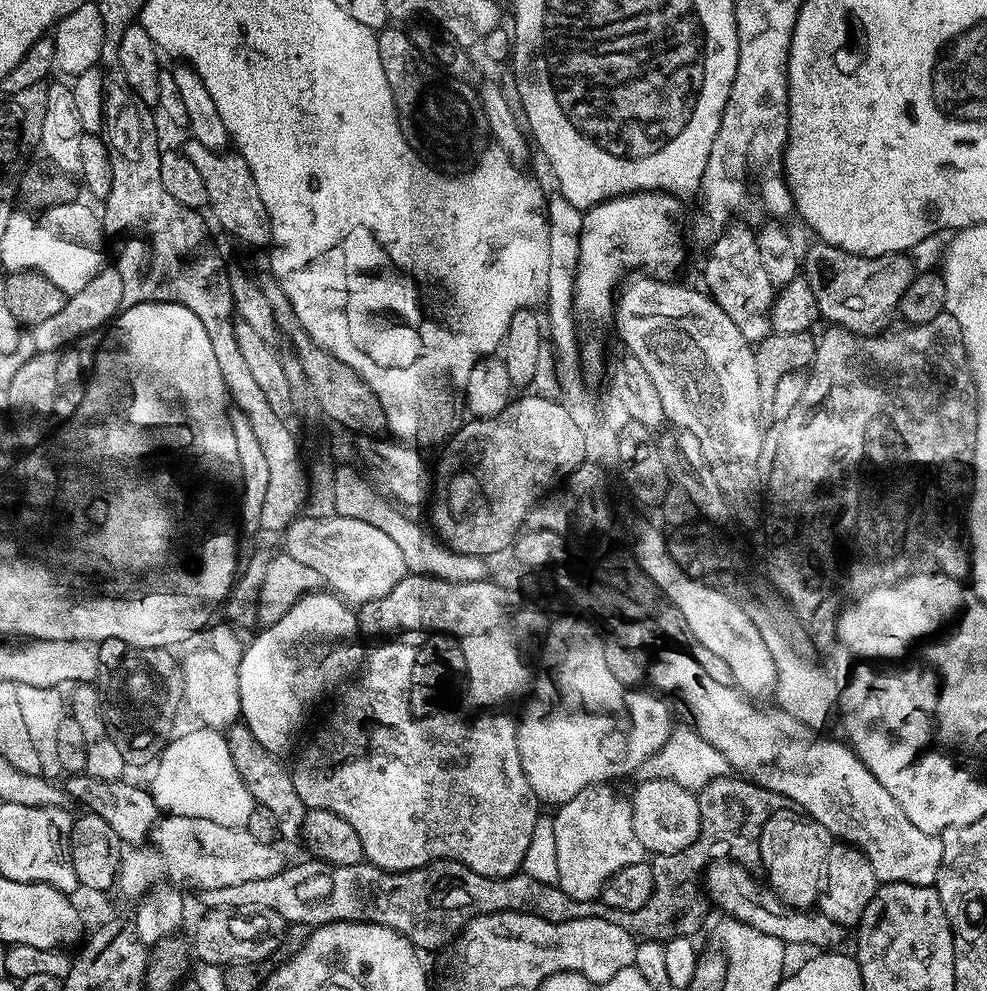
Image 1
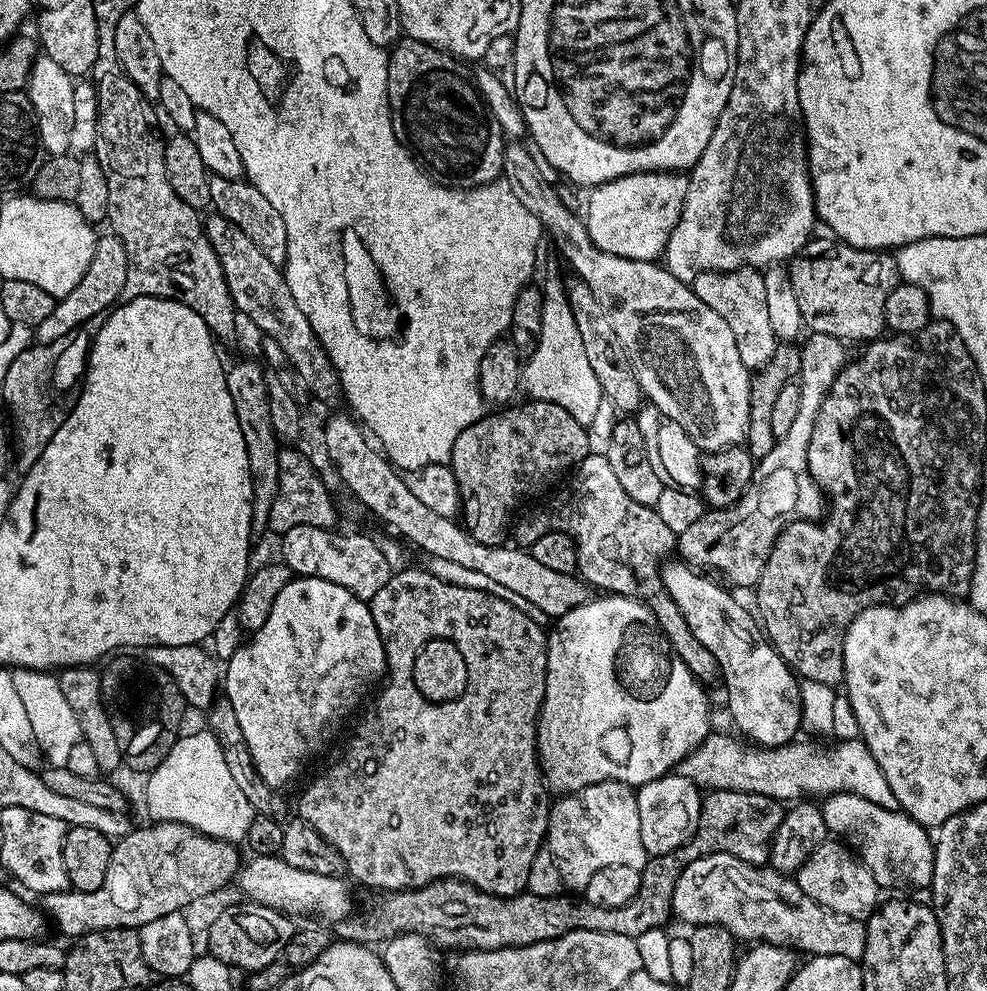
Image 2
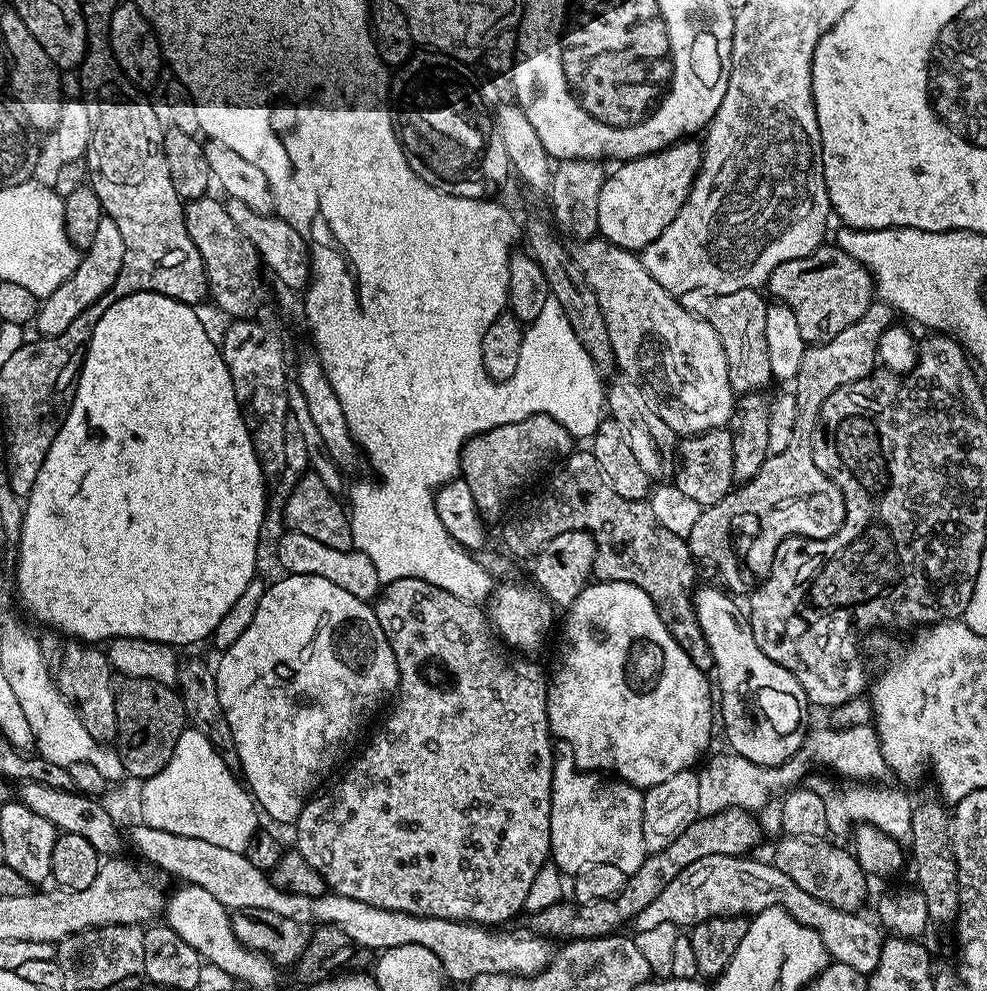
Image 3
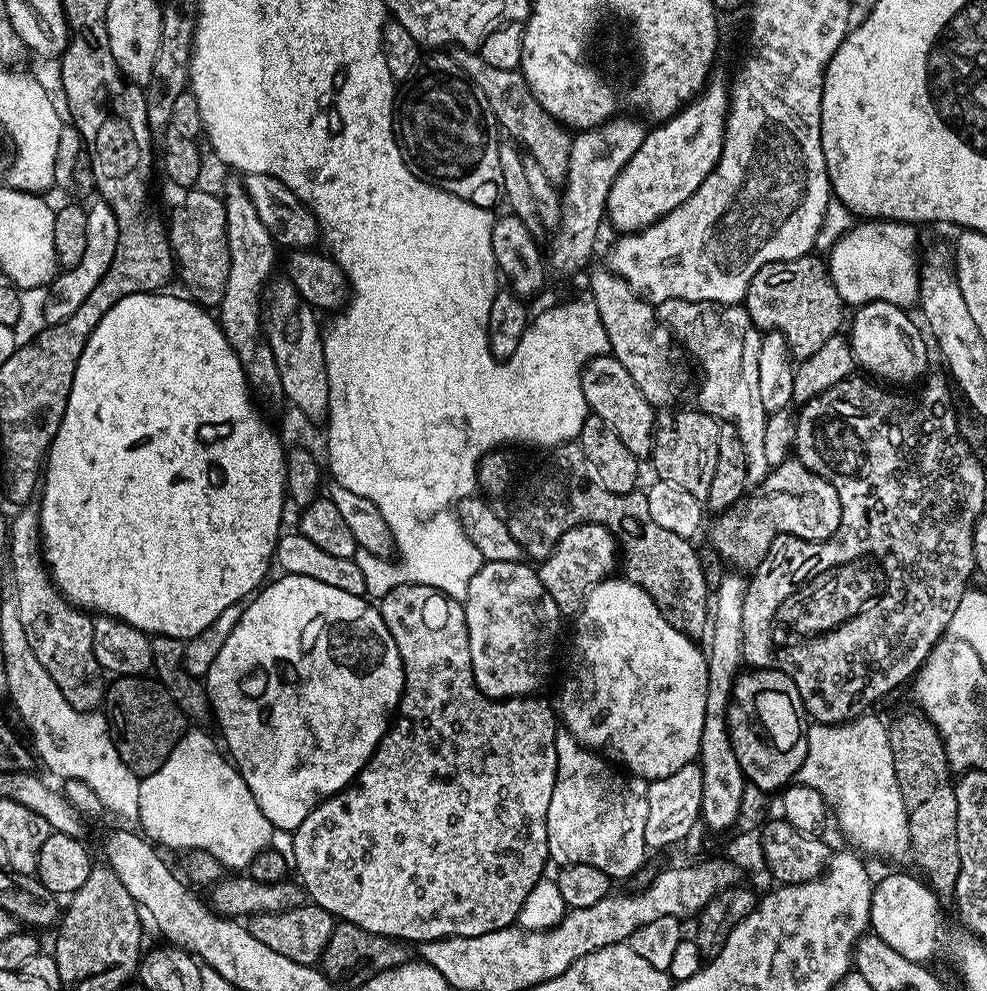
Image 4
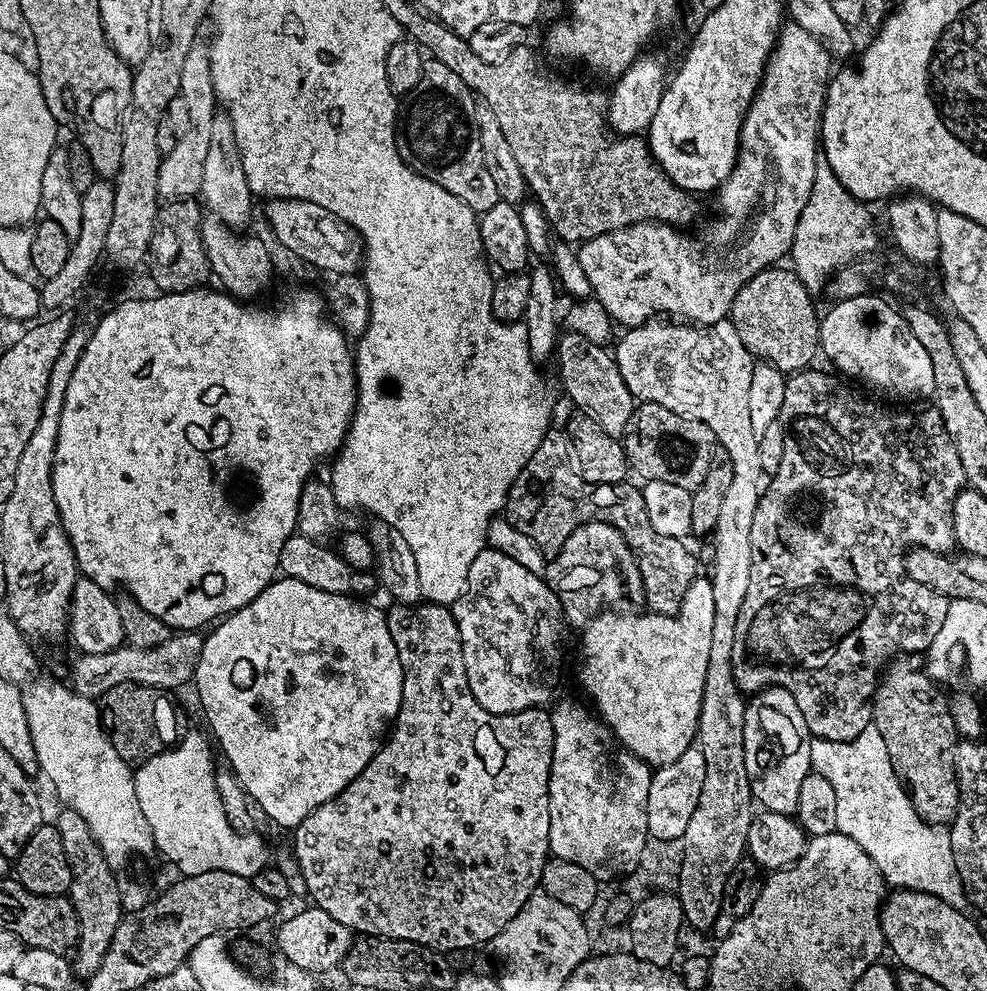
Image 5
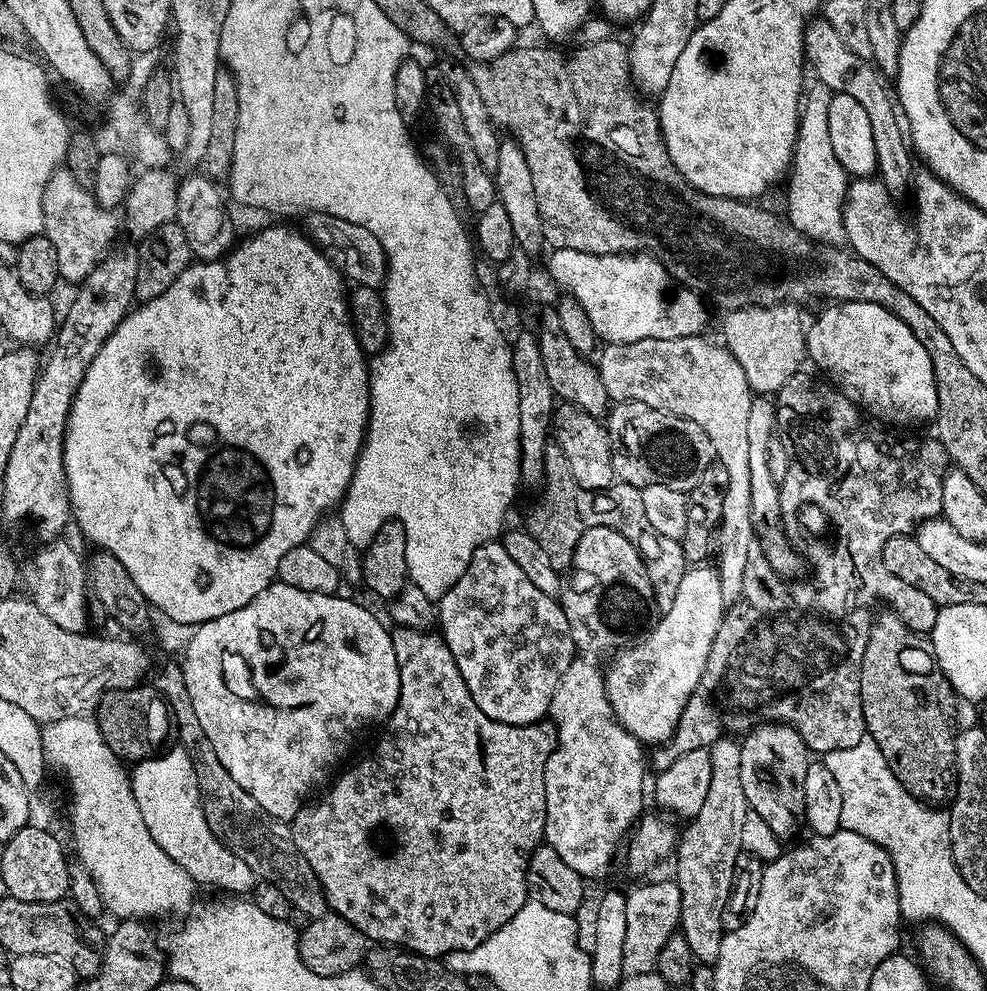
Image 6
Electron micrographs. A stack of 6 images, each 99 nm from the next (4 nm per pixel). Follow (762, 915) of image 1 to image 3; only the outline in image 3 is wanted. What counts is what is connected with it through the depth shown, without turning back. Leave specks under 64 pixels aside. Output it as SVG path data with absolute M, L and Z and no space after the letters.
M748 856L698 858L698 862L681 870L674 882L670 882L670 886L666 886L666 890L662 890L662 894L658 894L658 898L654 898L654 902L642 910L642 914L630 921L631 931L651 930L654 926L662 926L662 922L670 922L688 930L715 916L748 918L767 908L781 908L802 926L810 926L810 930L822 938L822 946L826 946L829 957L835 963L854 966L854 970L865 974L876 969L885 937L880 936L881 929L875 923L872 925L866 917L860 916L864 914L844 912L806 894L806 890L801 890L793 880L786 878L786 874L782 874L775 863L763 864L760 860L752 859Z

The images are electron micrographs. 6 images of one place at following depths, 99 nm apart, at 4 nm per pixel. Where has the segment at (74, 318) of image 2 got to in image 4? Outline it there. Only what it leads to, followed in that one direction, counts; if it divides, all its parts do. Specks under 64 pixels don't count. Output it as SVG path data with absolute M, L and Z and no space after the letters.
M96 198L92 202L93 204L86 208L86 250L82 250L82 258L74 267L63 269L52 283L47 285L48 297L44 300L45 325L61 324L66 318L70 318L70 314L74 314L74 310L78 310L78 306L82 306L82 302L86 302L86 298L90 298L90 290L94 290L94 286L102 282L116 253L120 227L114 210L110 210L105 200Z

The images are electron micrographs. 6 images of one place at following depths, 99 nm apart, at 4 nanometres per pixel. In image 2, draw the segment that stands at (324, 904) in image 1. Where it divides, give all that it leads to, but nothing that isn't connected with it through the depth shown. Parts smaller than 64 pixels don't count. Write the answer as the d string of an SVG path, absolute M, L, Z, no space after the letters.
M734 790L709 791L700 802L700 821L696 835L684 847L674 850L669 856L654 856L649 859L648 865L640 874L640 889L638 894L626 906L621 908L607 908L594 906L589 900L577 898L572 894L559 896L539 896L530 891L519 892L517 896L491 896L465 880L455 880L448 876L444 880L435 880L421 888L407 888L404 892L390 892L381 895L380 901L369 910L365 916L357 915L347 922L339 925L339 935L343 939L353 942L373 942L372 940L387 941L389 938L399 936L401 932L413 932L424 936L441 949L456 948L459 944L468 944L469 949L482 948L517 948L543 940L562 938L562 934L570 934L574 930L602 930L610 934L626 934L637 936L651 928L664 928L667 920L673 919L672 899L676 880L682 870L690 862L700 856L709 856L712 852L731 852L738 858L751 861L752 848L748 843L760 844L771 841L782 822L786 808L779 800L771 800L768 796L754 794L753 792L735 792Z

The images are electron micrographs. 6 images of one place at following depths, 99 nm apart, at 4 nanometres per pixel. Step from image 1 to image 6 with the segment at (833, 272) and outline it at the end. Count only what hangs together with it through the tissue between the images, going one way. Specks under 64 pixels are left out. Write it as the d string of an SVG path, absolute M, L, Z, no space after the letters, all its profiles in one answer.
M795 303L755 304L749 308L734 308L724 320L723 343L738 358L746 374L746 382L756 394L775 394L781 386L801 371L806 360L806 324L800 321Z

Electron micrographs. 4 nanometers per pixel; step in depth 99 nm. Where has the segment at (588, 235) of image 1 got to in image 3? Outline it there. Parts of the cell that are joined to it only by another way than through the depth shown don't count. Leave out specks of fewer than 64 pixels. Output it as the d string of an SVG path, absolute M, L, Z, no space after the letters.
M685 138L660 152L639 156L637 160L625 160L617 167L620 168L617 172L609 171L604 178L602 194L598 194L599 235L612 244L629 250L642 250L650 246L650 242L654 242L658 234L662 234L662 230L666 230L666 226L670 226L670 222L678 218L678 210L682 210L688 200L703 157L701 145L695 139Z

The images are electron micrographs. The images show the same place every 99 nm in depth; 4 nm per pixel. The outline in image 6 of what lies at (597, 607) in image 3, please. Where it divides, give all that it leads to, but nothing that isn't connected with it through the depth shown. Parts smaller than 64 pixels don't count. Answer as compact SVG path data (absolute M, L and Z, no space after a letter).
M708 566L689 567L678 585L678 594L674 597L674 602L655 621L651 631L639 642L617 651L611 657L612 665L604 672L608 701L614 710L617 722L627 732L634 734L634 738L638 738L641 744L659 746L665 740L672 739L674 730L678 726L678 718L682 716L682 710L690 694L698 686L698 678L702 678L702 670L706 666L706 658L714 642L714 634L718 634L720 619L724 617L725 611L720 575Z

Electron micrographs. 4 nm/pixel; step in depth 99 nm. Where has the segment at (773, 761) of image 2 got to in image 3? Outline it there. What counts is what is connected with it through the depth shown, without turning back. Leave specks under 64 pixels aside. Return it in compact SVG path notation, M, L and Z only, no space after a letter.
M824 774L809 775L806 786L810 790L814 790L814 794L818 794L818 798L822 798L822 802L826 802L826 822L828 831L833 837L846 835L848 827L850 827L850 832L853 825L858 823L859 825L872 824L887 836L892 836L901 842L909 839L914 804L913 801L908 801L906 793L899 792L896 788L880 788L884 786L876 782L836 782L840 784L831 784L827 778L829 779Z

